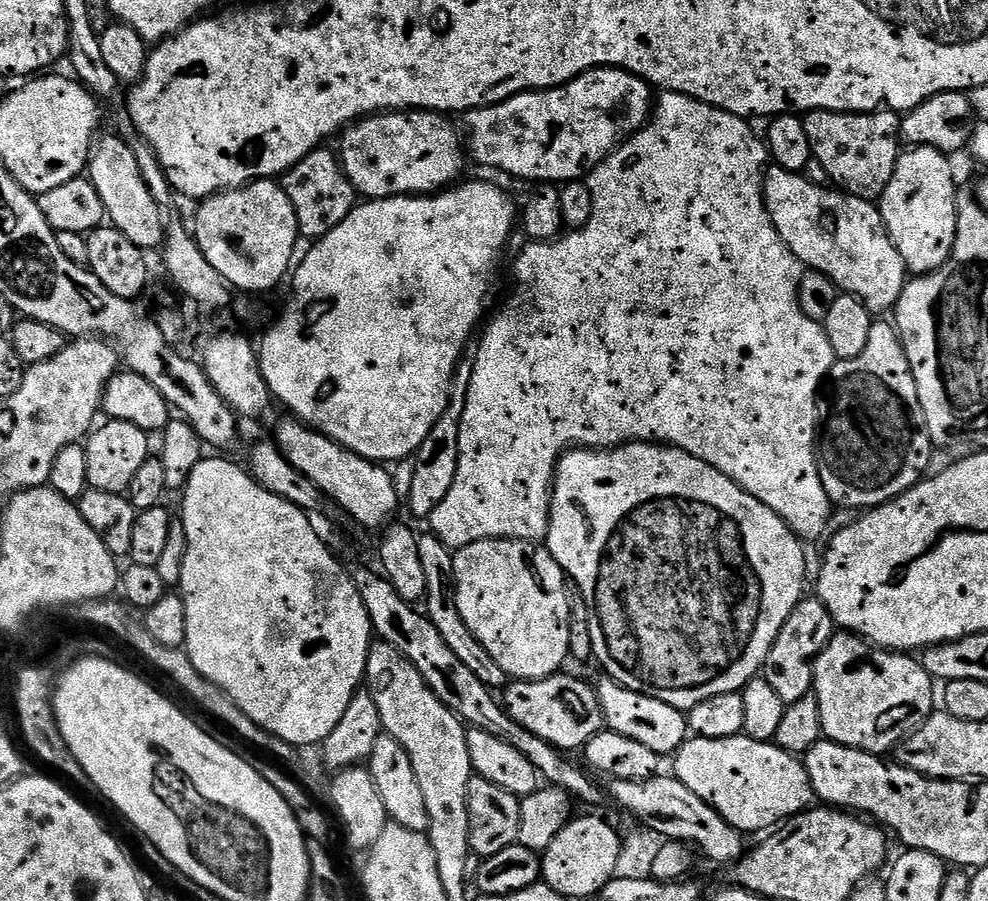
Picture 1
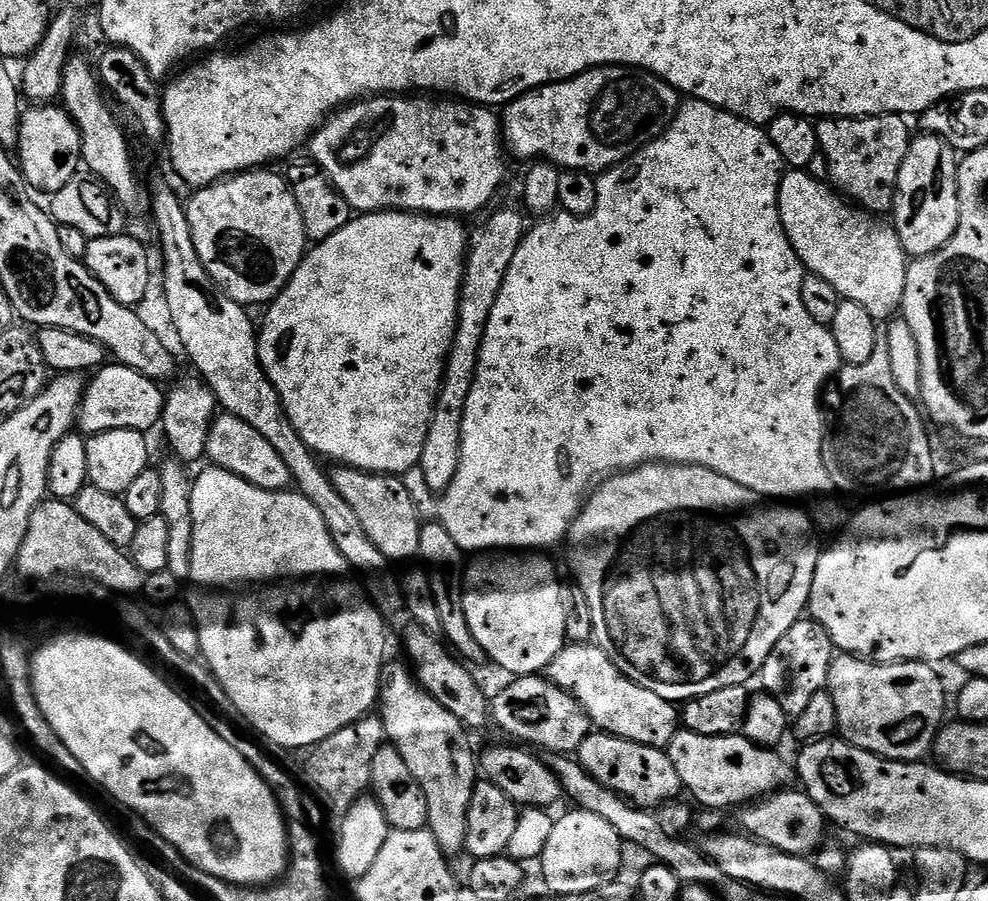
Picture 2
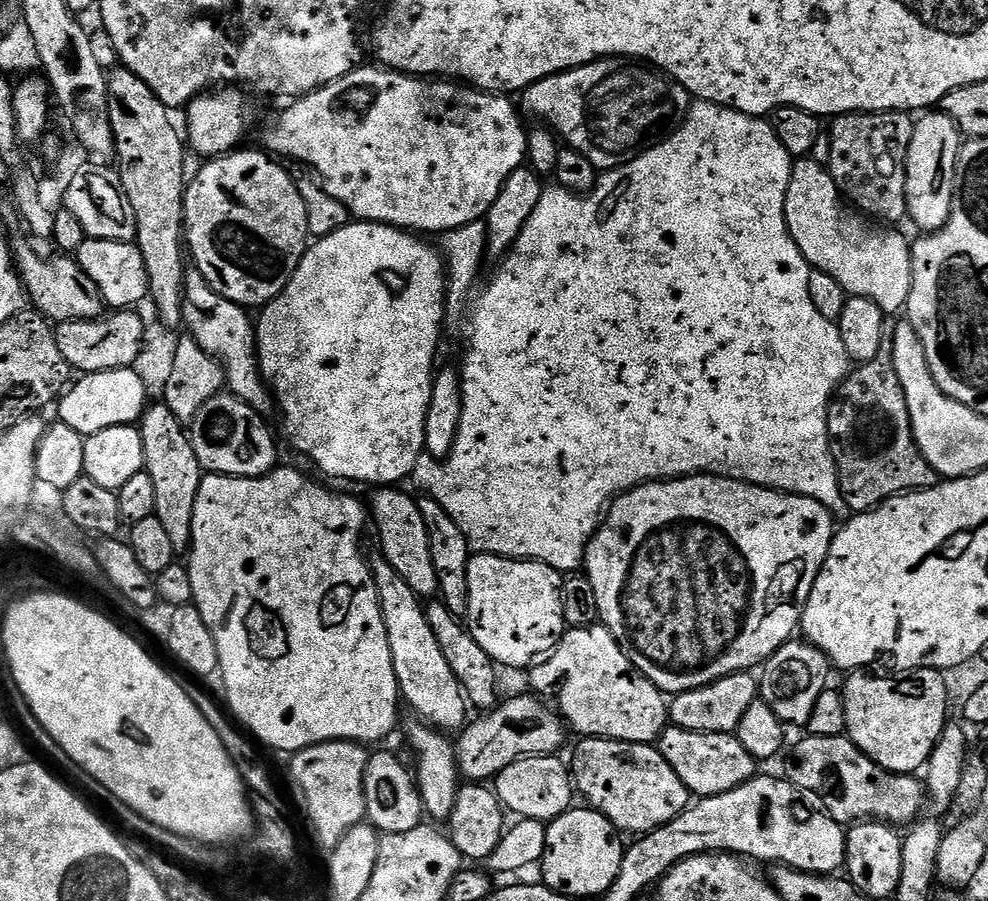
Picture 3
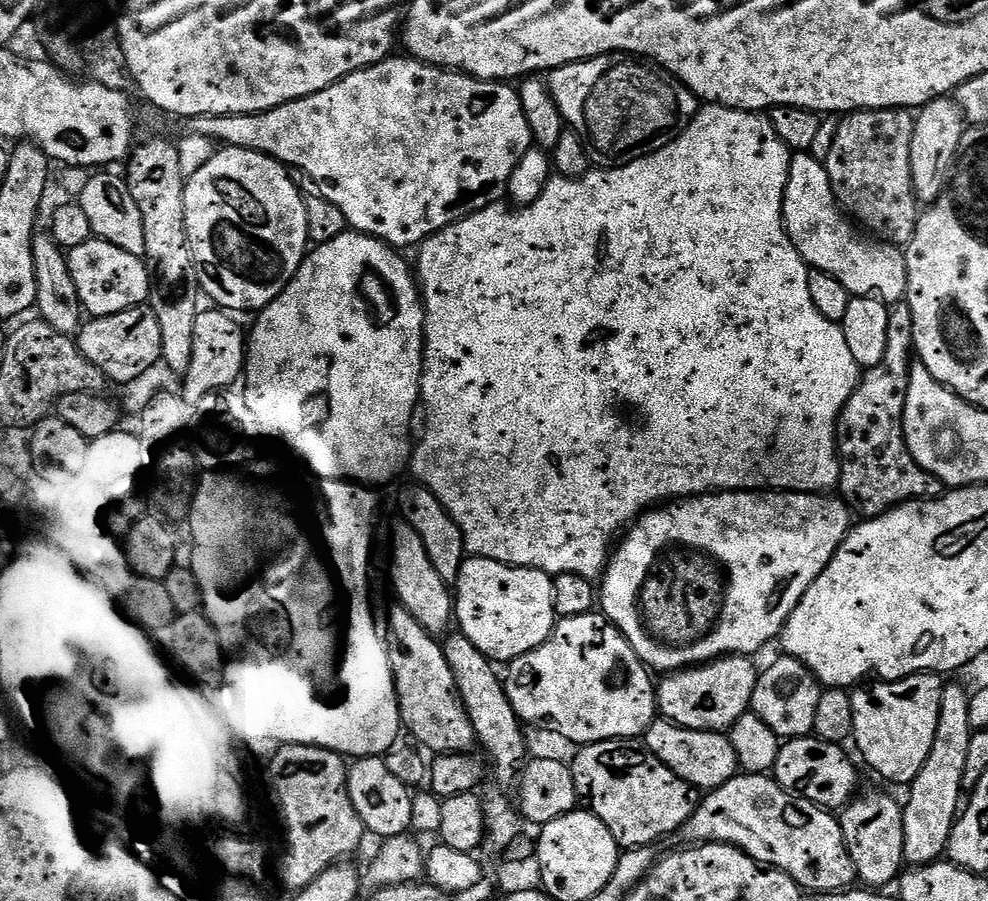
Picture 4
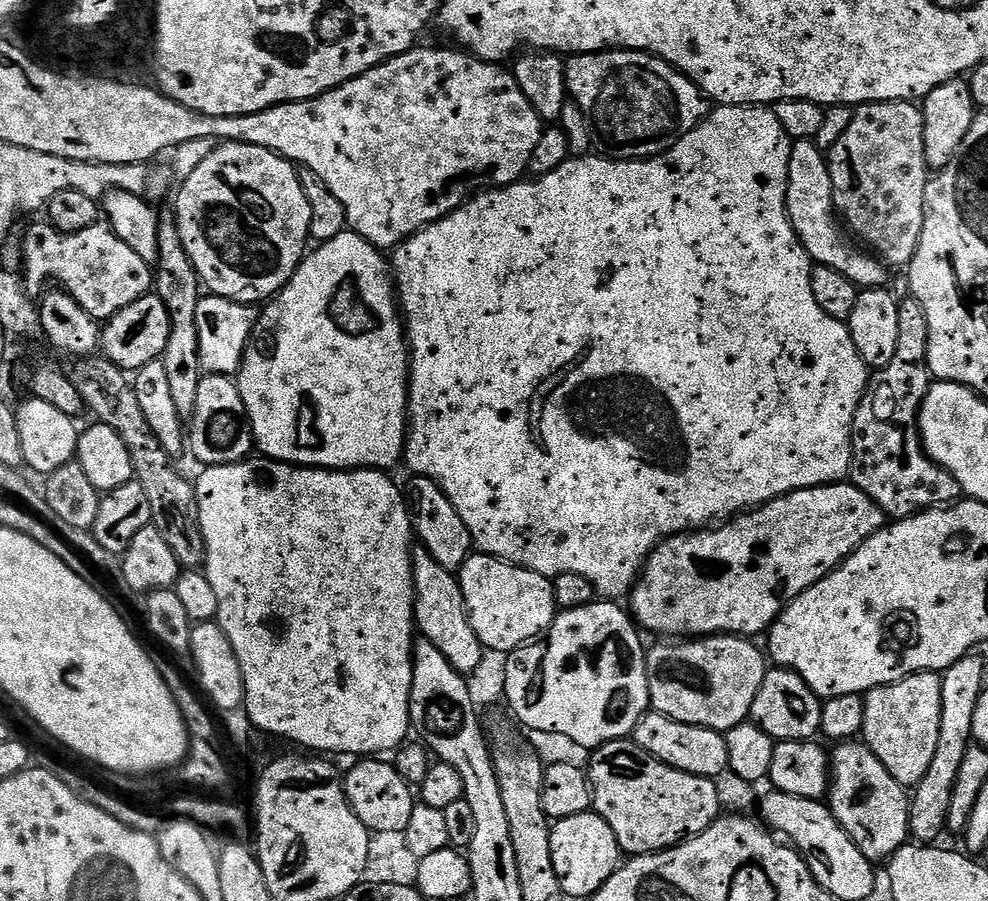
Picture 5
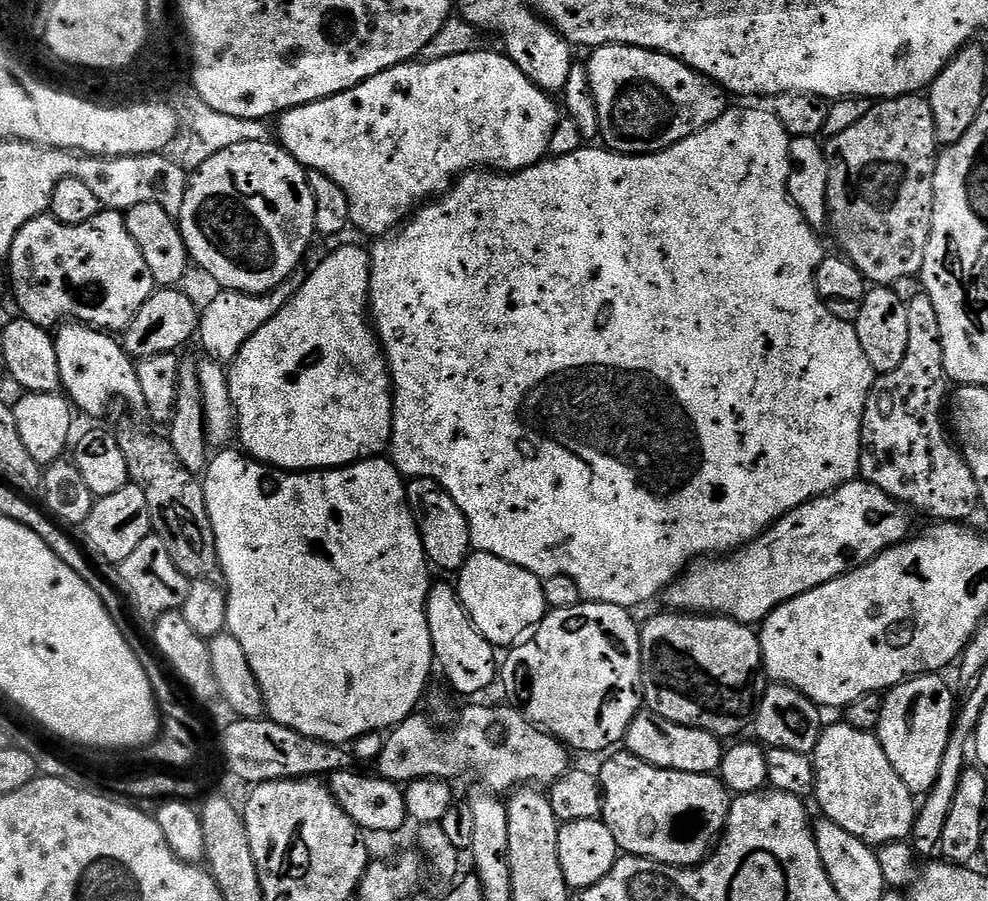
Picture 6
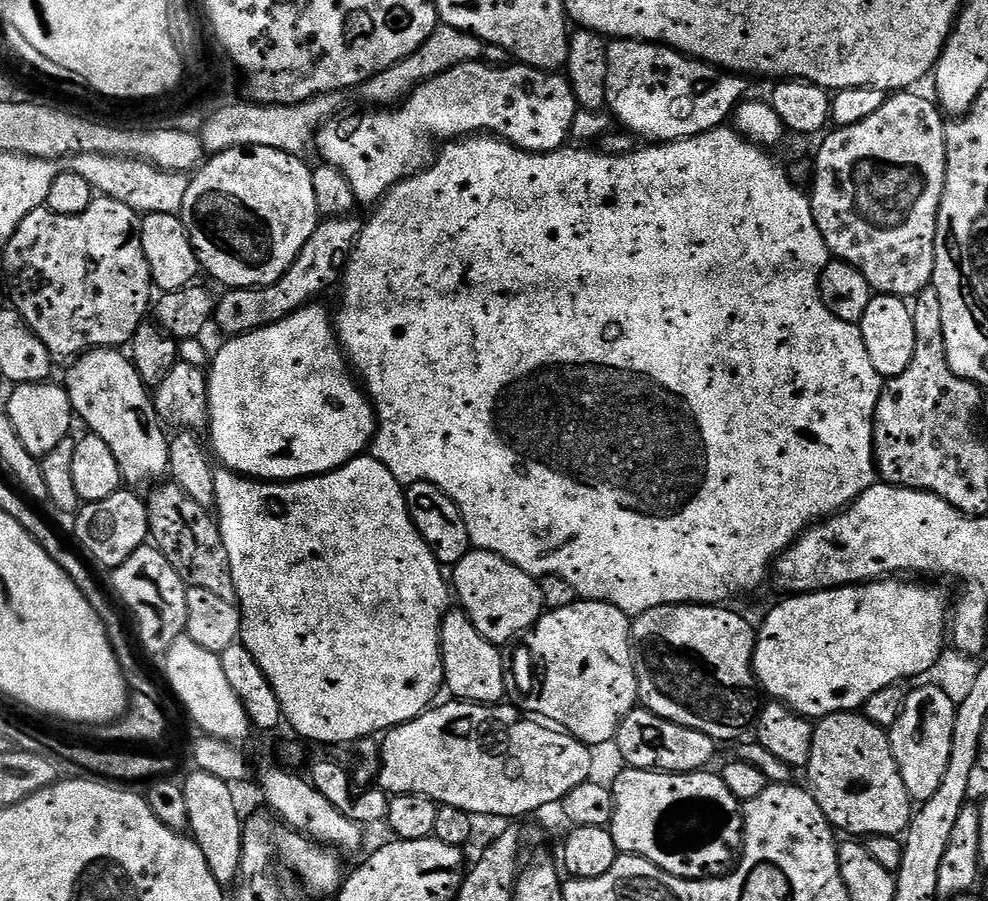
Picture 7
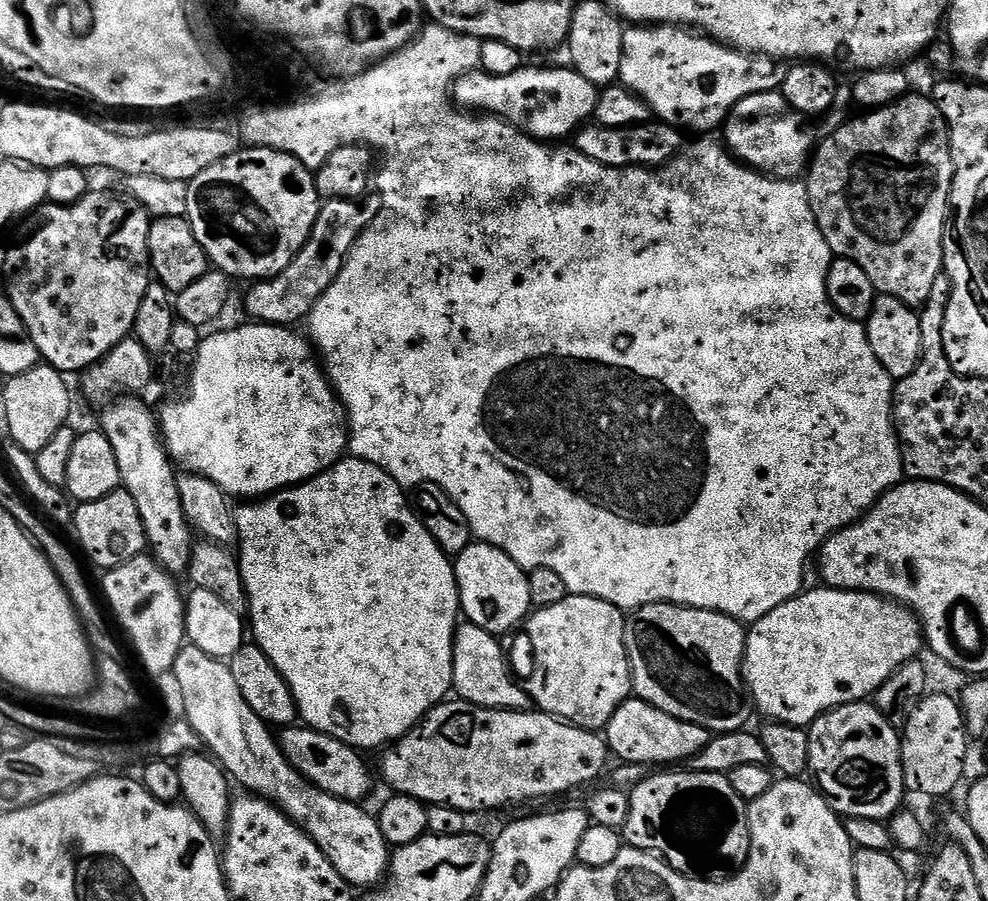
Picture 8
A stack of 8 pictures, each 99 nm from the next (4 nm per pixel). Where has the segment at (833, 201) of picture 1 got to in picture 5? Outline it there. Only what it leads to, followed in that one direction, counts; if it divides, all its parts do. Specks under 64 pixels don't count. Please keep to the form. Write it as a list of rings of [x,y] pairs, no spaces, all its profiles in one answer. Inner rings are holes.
[[[798,140],[792,145],[788,163],[786,206],[788,220],[794,226],[802,246],[808,251],[808,257],[816,264],[830,266],[830,270],[846,274],[846,278],[850,278],[850,282],[854,282],[860,290],[879,288],[889,283],[887,281],[889,269],[875,255],[869,254],[863,247],[853,243],[849,233],[842,227],[836,210],[832,207],[828,158],[815,140]]]

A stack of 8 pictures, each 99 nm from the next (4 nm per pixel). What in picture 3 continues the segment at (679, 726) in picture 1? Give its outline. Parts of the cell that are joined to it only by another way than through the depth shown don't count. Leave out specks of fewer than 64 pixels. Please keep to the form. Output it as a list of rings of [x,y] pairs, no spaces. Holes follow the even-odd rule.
[[[599,622],[591,624],[588,628],[568,628],[564,637],[557,642],[550,655],[541,659],[531,669],[531,672],[533,688],[531,688],[531,691],[537,697],[551,702],[565,725],[571,731],[573,728],[577,732],[577,737],[652,744],[659,741],[660,733],[669,723],[670,704],[665,693],[656,688],[654,682],[647,680],[634,667],[626,658],[619,642],[610,634],[610,630]]]

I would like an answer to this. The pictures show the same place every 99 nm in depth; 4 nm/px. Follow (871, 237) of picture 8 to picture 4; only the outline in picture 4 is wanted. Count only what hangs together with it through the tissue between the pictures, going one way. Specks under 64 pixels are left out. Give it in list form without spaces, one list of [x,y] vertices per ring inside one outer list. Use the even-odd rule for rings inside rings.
[[[902,108],[849,112],[840,120],[826,163],[836,203],[841,209],[869,233],[897,246],[906,246],[911,242],[916,223],[920,221],[921,209],[918,207],[910,170],[910,142],[914,138],[915,125],[913,113]]]

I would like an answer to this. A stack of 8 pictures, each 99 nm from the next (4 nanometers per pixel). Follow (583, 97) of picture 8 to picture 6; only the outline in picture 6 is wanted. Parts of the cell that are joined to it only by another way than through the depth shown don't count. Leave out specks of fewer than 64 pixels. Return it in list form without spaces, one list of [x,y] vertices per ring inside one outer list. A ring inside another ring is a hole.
[[[477,50],[453,56],[428,58],[425,59],[425,64],[422,62],[423,59],[417,58],[409,63],[394,66],[390,70],[382,70],[382,74],[374,74],[374,78],[370,78],[345,92],[291,108],[289,112],[281,112],[278,117],[278,123],[280,123],[278,143],[306,170],[326,174],[326,178],[330,178],[330,182],[338,182],[338,186],[342,186],[342,190],[350,202],[350,218],[353,229],[357,228],[358,231],[372,236],[371,238],[383,238],[393,230],[399,229],[425,202],[443,196],[466,172],[491,170],[501,174],[515,174],[539,164],[548,156],[548,147],[550,146],[550,138],[554,135],[554,126],[562,119],[562,112],[557,101],[555,104],[552,101],[555,99],[549,93],[534,86],[534,82],[530,82],[530,78],[526,78],[526,74],[522,74],[522,70],[518,70],[518,66],[503,51],[484,51]]]

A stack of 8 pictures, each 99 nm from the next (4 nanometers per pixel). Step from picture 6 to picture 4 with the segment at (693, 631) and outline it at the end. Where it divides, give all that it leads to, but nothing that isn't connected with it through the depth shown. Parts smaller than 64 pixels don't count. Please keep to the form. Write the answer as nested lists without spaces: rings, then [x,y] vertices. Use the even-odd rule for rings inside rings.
[[[722,656],[711,664],[682,668],[665,675],[656,689],[659,715],[690,730],[727,733],[732,724],[749,711],[758,675],[758,668],[752,662],[746,656]]]

